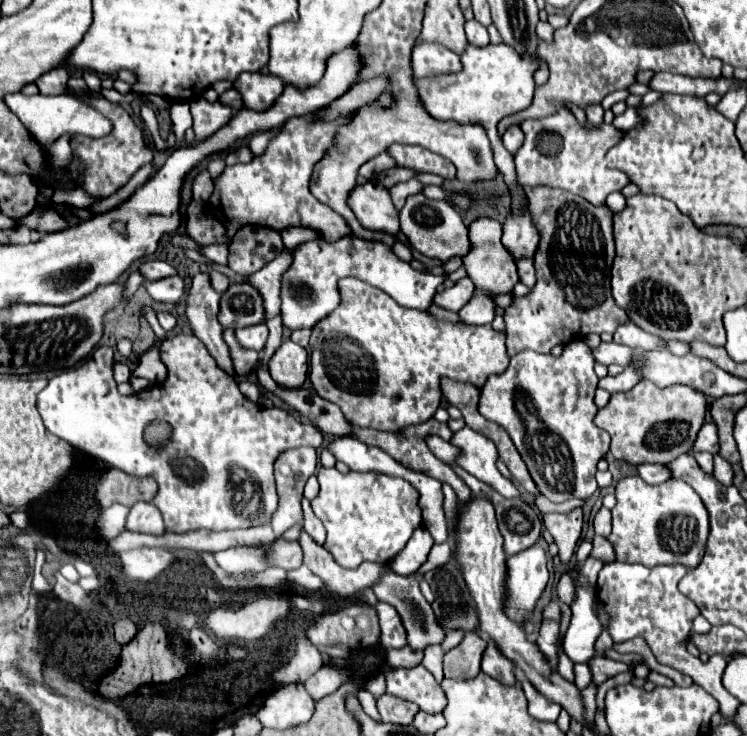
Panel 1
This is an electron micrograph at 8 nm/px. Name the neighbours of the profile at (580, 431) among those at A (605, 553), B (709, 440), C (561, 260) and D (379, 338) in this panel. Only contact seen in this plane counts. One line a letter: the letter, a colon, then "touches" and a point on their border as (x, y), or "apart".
A: apart
B: apart
C: touches (529, 349)
D: touches (496, 374)

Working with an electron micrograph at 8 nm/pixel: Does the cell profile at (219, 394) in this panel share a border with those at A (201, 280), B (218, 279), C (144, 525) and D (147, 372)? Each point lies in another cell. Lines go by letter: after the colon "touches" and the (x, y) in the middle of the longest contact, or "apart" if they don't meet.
A: touches (211, 355)
B: apart
C: touches (160, 514)
D: touches (163, 365)

